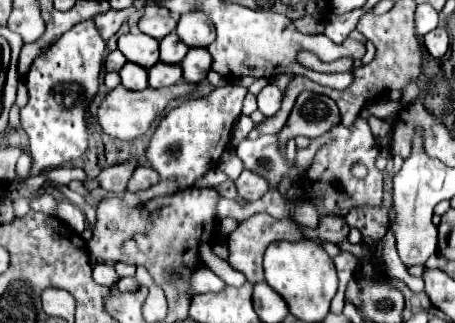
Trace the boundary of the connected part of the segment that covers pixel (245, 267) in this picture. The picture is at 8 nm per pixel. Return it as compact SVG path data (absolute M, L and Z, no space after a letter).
M256 214L244 222L238 224L238 228L228 236L228 244L230 244L230 266L238 272L242 272L248 282L262 282L264 280L264 272L262 270L262 256L264 256L264 250L268 248L270 242L276 242L276 240L294 240L294 238L300 238L300 230L298 230L298 224L290 218L286 220L276 220L276 218L270 218L268 214Z

